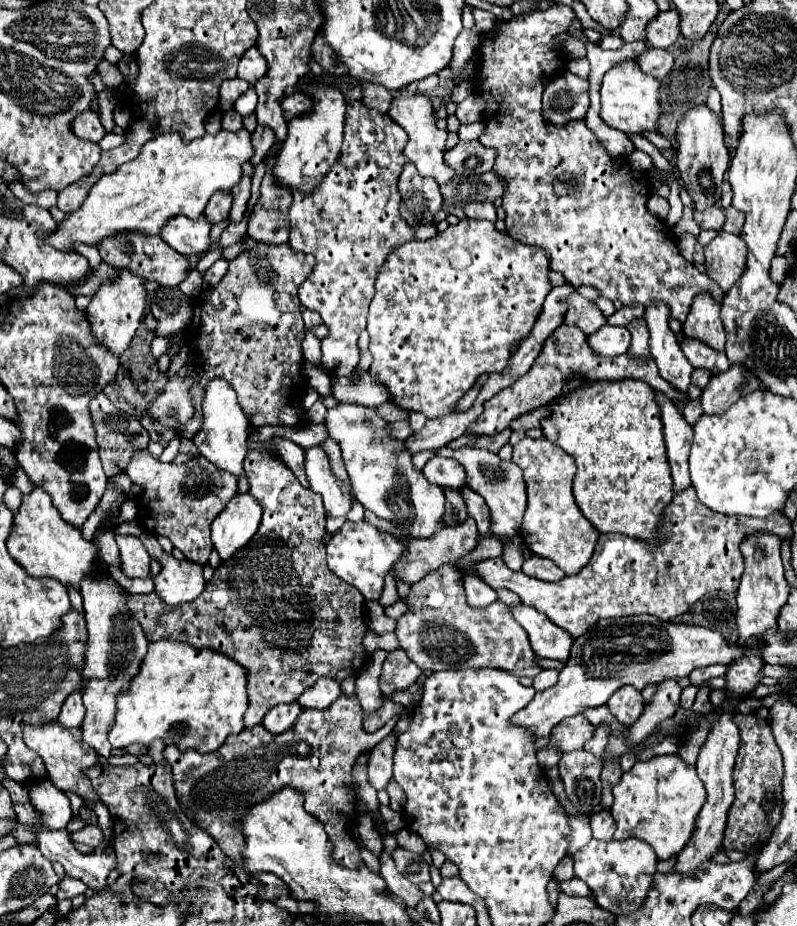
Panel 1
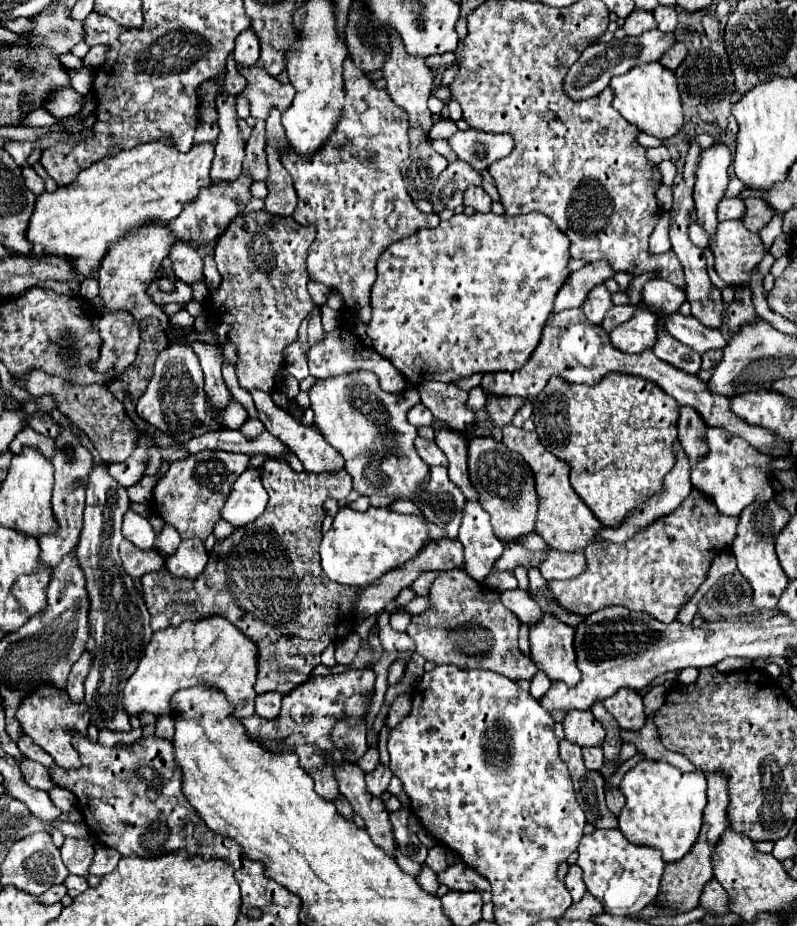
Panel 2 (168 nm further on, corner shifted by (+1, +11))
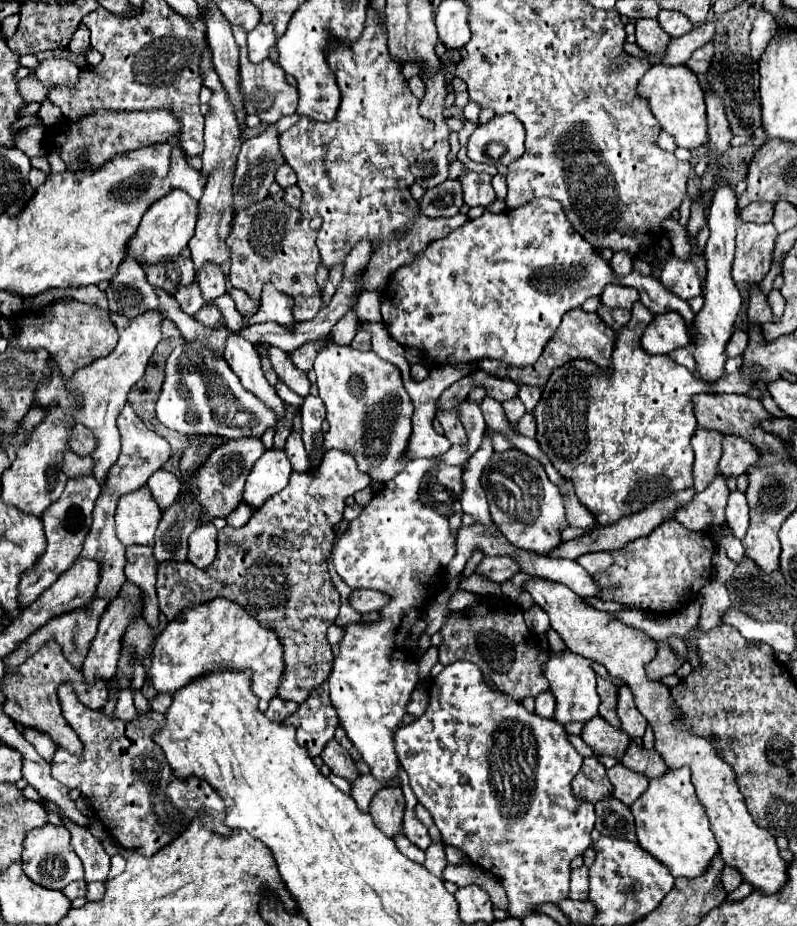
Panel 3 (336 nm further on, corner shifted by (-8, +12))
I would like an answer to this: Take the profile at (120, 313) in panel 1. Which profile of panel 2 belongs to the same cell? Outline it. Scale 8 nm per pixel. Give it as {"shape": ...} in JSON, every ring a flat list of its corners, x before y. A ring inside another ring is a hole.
{"shape":[[146,225,144,229,132,229,128,231,120,241,114,241,108,245,108,251,102,259,100,267,100,297,104,299,104,309,126,309,134,315,136,321,142,321,144,317,158,317,162,329,169,335,168,316,152,303,152,299,146,295,146,289,150,281,154,279,160,263,164,257,168,257,172,245,176,245,176,237,172,237,172,229,168,225]]}

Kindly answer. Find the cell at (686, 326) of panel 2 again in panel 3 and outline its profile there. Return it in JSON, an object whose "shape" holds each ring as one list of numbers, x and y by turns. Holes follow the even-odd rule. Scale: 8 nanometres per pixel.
{"shape":[[549,198,533,200,523,208,505,210,499,214,485,212,483,216,465,222,449,236,429,244,415,256,411,264,405,264,393,272,387,288,381,294,381,316,393,340,405,348,415,348,421,360,431,368,463,366,467,362,477,364,483,358,525,368,537,362,545,344,559,328,561,316,567,310,579,308,587,298,599,296,603,286,609,282,637,288,643,306,653,314,675,310,683,316,689,332,693,334,695,314,685,300,673,296,663,284,659,284,659,280,641,276,639,272,631,272,629,276,615,280,609,264,601,260,597,250,569,224,561,204]]}

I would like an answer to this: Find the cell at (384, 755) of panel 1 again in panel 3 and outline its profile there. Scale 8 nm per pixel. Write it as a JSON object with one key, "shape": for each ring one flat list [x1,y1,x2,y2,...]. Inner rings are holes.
{"shape":[[395,788,379,790,373,796,371,808,369,808,373,822,387,836,395,836,399,832,403,822,403,812,405,812,405,798,403,798,403,792]]}

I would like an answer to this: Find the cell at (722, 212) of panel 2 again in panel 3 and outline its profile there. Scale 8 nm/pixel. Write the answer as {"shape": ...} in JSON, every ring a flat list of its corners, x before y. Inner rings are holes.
{"shape":[[751,202,749,206,739,210,739,218,743,222,763,224,763,222,771,222,771,216,773,216,773,204,769,202]]}

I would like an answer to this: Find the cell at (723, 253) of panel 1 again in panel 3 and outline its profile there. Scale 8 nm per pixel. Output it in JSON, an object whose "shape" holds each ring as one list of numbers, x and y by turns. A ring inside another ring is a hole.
{"shape":[[743,222,737,228,737,250,733,262,733,280,759,284,769,272,777,230,773,224]]}

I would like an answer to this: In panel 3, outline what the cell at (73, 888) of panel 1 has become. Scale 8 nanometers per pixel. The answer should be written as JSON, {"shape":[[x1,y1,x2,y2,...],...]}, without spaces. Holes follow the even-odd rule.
{"shape":[[87,882,87,900,101,900,101,896,105,894,105,884,103,882]]}

